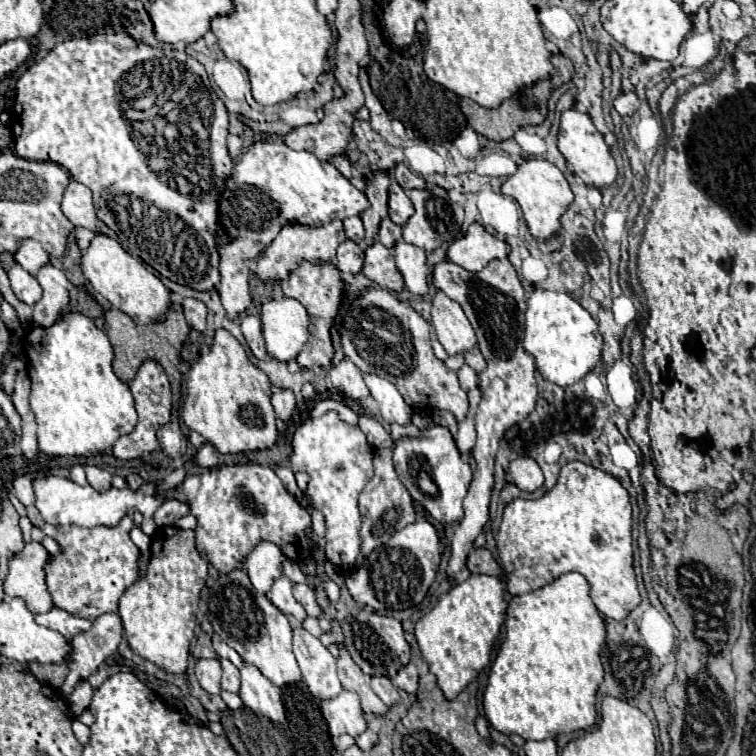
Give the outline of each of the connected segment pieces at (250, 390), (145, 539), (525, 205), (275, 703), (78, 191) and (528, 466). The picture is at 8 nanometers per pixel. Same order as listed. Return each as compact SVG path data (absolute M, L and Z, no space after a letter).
M218 328L208 352L200 354L198 362L186 374L186 402L182 408L184 424L190 430L202 434L212 446L216 446L220 454L270 448L278 440L278 430L276 430L276 414L270 404L268 388L270 388L268 376L248 360L240 342L224 328Z
M134 526L134 528L132 528L130 536L132 536L132 542L140 548L140 552L142 552L142 554L146 554L146 552L150 550L150 536L146 536L138 526Z
M528 158L518 164L518 170L508 176L502 184L502 194L512 196L524 214L528 230L534 238L550 238L560 230L560 216L564 214L566 206L574 200L574 194L564 178L564 174L544 158Z
M244 664L240 668L242 674L242 686L240 686L240 698L242 702L254 710L258 716L266 716L272 722L284 722L284 706L282 706L282 690L266 680L254 664Z
M70 180L70 184L66 186L64 200L62 200L62 212L74 226L98 230L100 220L96 218L96 210L92 206L92 192L76 180Z
M520 456L520 458L512 460L508 464L508 468L506 468L506 474L510 474L512 482L520 490L526 490L526 492L538 490L542 486L542 482L544 482L544 476L542 476L540 466L530 456Z

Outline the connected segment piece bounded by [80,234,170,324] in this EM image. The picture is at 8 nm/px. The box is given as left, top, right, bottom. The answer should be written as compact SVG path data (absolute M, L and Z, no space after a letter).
M96 234L82 254L82 272L84 278L90 282L92 292L100 294L112 308L126 312L136 324L150 324L164 320L170 308L170 292L168 288L148 270L146 264L138 257L128 254L116 240Z

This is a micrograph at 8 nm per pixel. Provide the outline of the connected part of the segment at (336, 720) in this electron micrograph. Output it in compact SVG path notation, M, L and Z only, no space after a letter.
M342 690L334 700L322 700L320 708L332 736L350 734L356 738L368 728L366 720L362 720L362 708L356 692Z

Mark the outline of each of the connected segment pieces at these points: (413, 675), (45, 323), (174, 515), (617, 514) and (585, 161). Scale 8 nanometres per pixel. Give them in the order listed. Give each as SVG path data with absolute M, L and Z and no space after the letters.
M414 662L406 664L406 668L400 668L398 674L392 678L392 682L398 688L406 690L408 694L416 694L416 688L418 688L418 670L416 670Z
M46 264L36 274L36 280L40 282L44 294L42 298L32 306L32 324L48 328L56 322L58 314L68 306L68 278L64 270L54 268L52 264Z
M166 500L154 514L154 522L158 524L158 528L162 526L172 526L178 518L190 514L190 508L186 508L186 504L182 504L182 500Z
M576 460L568 462L562 466L558 482L552 486L550 492L546 492L538 500L514 498L502 512L502 524L496 536L496 544L498 544L498 558L504 570L506 590L512 596L526 594L530 590L546 586L564 572L578 572L588 580L592 588L592 600L598 612L602 612L606 618L622 620L632 608L640 604L640 594L632 570L630 532L632 532L632 508L630 508L630 496L622 488L622 484L604 470L598 470L594 466Z
M576 108L564 110L560 116L560 132L558 132L558 150L568 162L568 168L578 174L588 186L596 188L606 188L616 182L618 170L614 164L614 158L610 154L608 144L604 142L604 136L594 128L592 120L588 114L578 112Z

